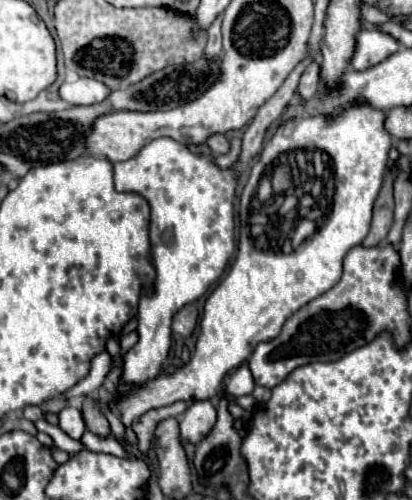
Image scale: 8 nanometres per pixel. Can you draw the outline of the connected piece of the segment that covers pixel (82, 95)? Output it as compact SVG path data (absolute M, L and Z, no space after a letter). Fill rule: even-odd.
M80 77L74 83L62 83L58 89L58 95L68 105L94 105L104 101L104 97L110 93L106 85L102 85L96 79Z

